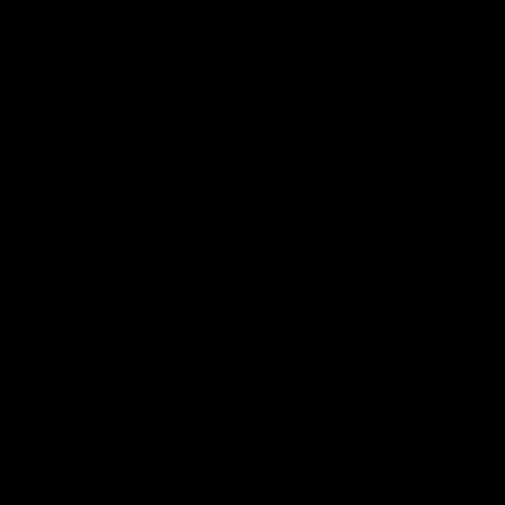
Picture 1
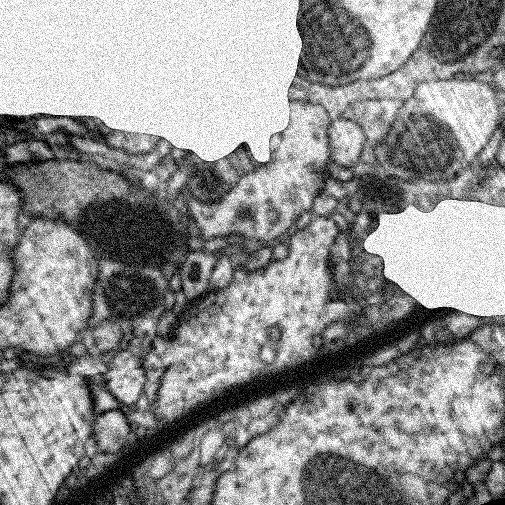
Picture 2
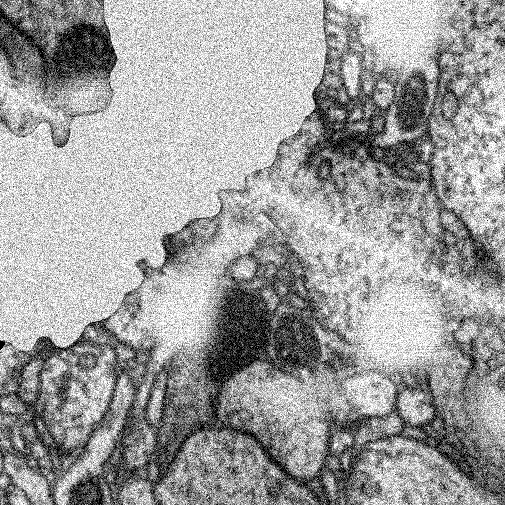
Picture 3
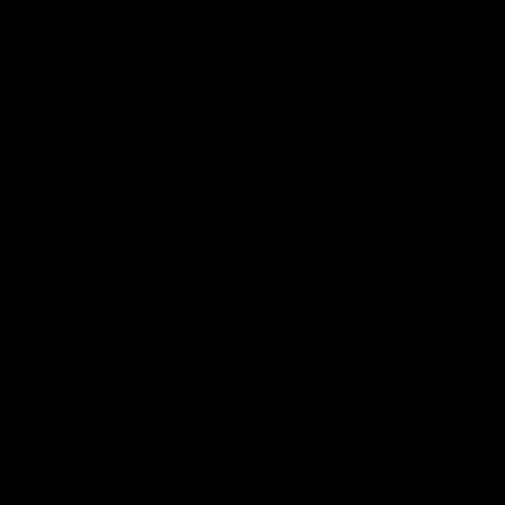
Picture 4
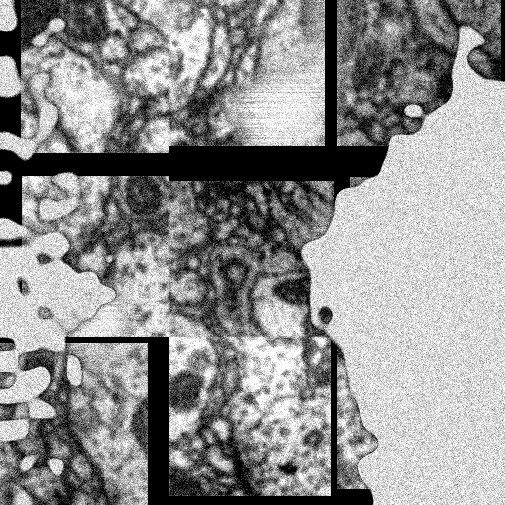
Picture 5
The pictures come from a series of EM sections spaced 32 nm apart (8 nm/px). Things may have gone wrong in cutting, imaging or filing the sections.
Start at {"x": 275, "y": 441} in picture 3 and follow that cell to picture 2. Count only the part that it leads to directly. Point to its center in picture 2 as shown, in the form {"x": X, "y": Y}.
{"x": 51, "y": 290}

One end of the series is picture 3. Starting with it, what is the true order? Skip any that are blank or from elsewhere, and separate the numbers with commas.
3, 5, 2

